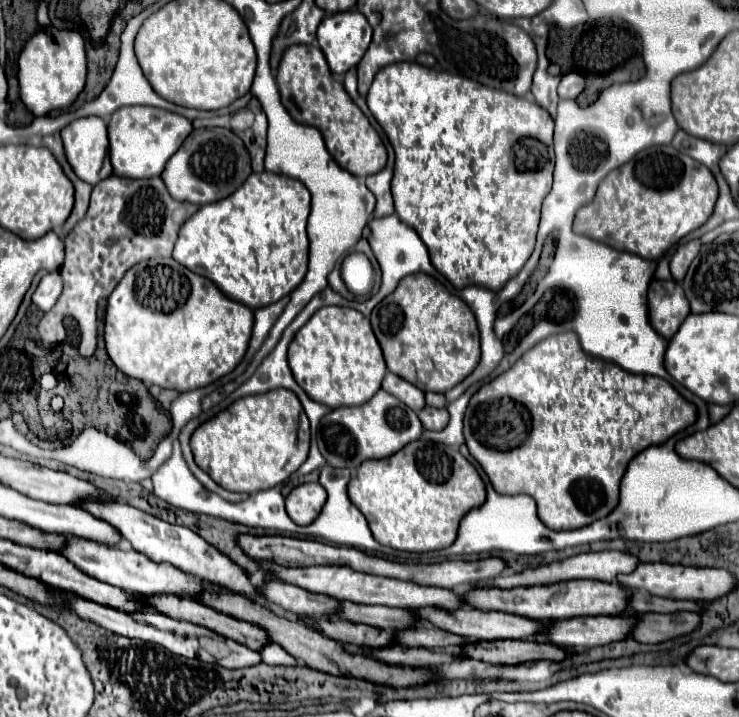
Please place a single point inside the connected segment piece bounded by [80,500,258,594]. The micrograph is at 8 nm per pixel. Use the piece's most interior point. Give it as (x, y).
(163, 542)

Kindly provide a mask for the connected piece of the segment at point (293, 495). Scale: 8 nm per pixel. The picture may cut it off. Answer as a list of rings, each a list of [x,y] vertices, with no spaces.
[[[318,482],[300,484],[286,496],[286,512],[296,524],[310,524],[326,502],[326,490]]]

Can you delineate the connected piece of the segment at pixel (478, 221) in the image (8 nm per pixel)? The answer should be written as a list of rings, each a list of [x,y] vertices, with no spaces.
[[[396,62],[392,66],[384,66],[366,96],[366,104],[372,112],[372,116],[378,120],[378,124],[382,126],[382,130],[386,132],[396,160],[394,160],[394,176],[392,176],[392,196],[394,196],[394,208],[396,214],[402,222],[406,222],[408,226],[412,226],[422,242],[428,246],[430,252],[430,260],[434,264],[434,268],[446,276],[454,288],[466,288],[466,286],[484,286],[488,290],[500,290],[510,278],[514,278],[522,266],[526,264],[526,260],[530,258],[532,250],[534,250],[534,242],[536,242],[536,230],[538,230],[538,220],[540,220],[540,206],[544,196],[550,192],[552,188],[552,168],[554,168],[554,150],[552,150],[552,128],[554,122],[550,118],[550,114],[536,106],[536,102],[530,102],[526,98],[518,98],[514,94],[496,90],[496,88],[488,88],[476,80],[468,80],[464,76],[456,76],[444,70],[434,70],[434,68],[426,68],[420,66],[418,62]]]

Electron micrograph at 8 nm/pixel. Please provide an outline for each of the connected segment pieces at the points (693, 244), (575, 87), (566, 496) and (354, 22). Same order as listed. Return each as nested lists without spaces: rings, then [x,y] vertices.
[[[690,240],[690,242],[680,244],[676,248],[676,252],[674,252],[672,260],[670,260],[670,272],[678,282],[684,278],[690,262],[696,258],[698,250],[700,250],[700,240]]]
[[[570,72],[562,76],[562,82],[558,86],[558,96],[560,98],[576,98],[584,90],[584,78],[576,72]]]
[[[562,332],[562,334],[548,336],[546,340],[538,342],[534,348],[524,352],[522,358],[512,368],[508,368],[504,374],[500,374],[492,382],[484,384],[470,398],[468,408],[464,412],[464,440],[466,440],[466,446],[468,446],[470,454],[476,458],[476,462],[482,466],[482,470],[490,478],[490,484],[494,486],[496,492],[500,492],[500,494],[528,494],[536,500],[538,518],[548,528],[552,528],[552,530],[574,530],[574,528],[590,524],[594,520],[600,520],[614,510],[614,506],[618,502],[620,478],[622,478],[628,462],[638,454],[638,450],[644,450],[652,444],[660,444],[660,442],[668,440],[676,432],[690,426],[694,420],[696,420],[696,406],[686,402],[666,380],[662,380],[658,376],[648,376],[646,378],[646,376],[630,374],[616,364],[610,364],[610,362],[594,358],[594,356],[586,356],[580,342],[578,342],[578,336],[574,332]]]
[[[358,10],[326,14],[318,26],[318,44],[332,72],[344,74],[364,56],[372,40],[372,28]]]

